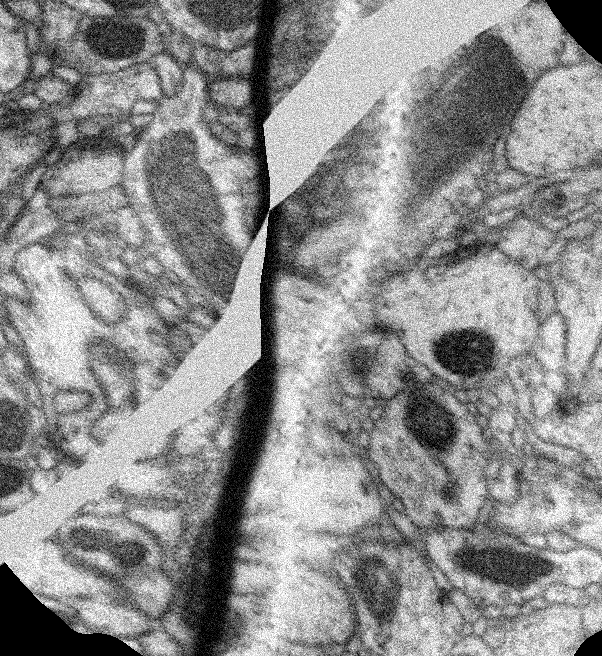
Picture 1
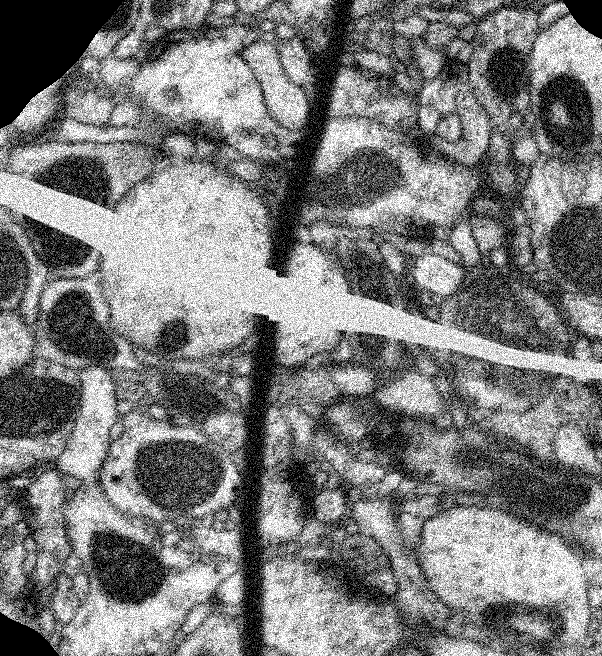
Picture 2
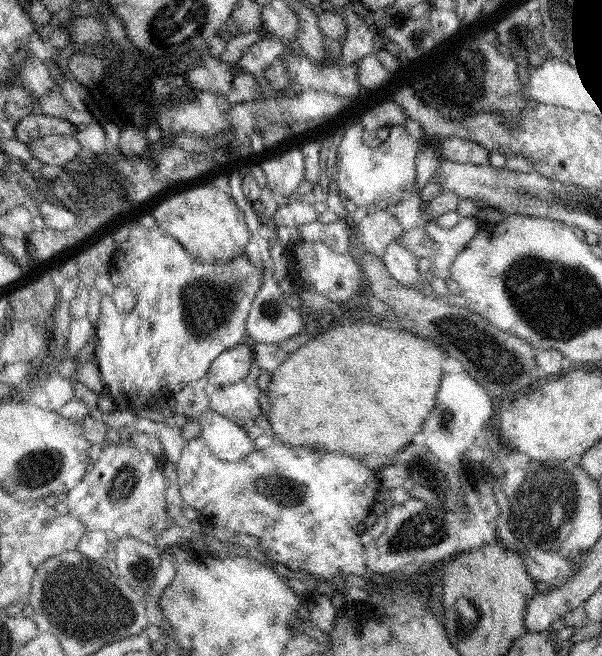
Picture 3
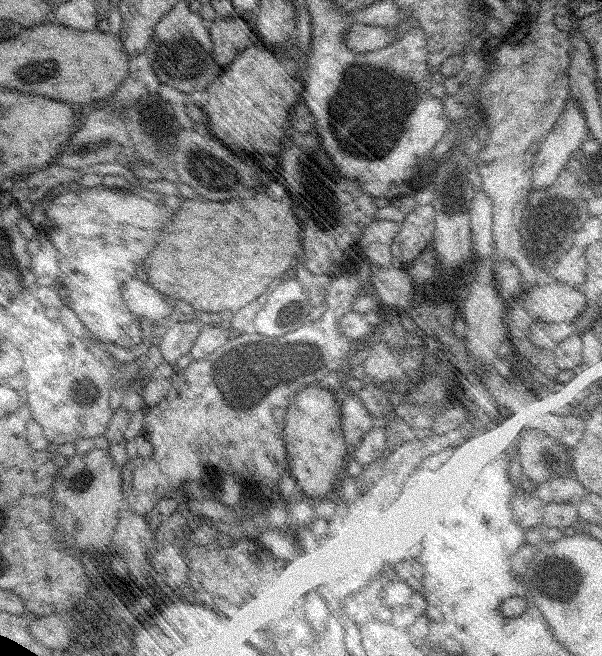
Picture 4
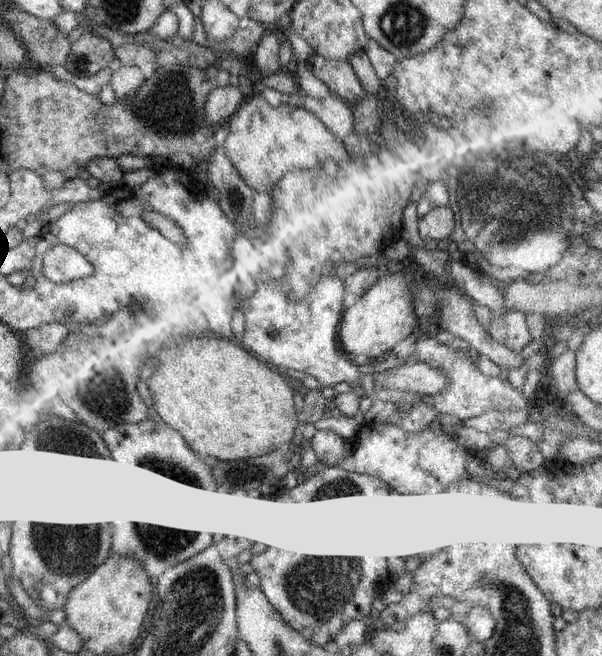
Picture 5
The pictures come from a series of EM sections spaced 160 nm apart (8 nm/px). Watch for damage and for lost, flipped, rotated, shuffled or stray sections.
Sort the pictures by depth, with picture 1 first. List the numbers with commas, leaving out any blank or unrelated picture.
1, 2, 5, 3, 4

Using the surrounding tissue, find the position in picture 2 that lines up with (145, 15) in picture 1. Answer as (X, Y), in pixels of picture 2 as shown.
(550, 143)

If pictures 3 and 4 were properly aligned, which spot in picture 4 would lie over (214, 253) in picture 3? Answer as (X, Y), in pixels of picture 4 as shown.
(285, 389)

